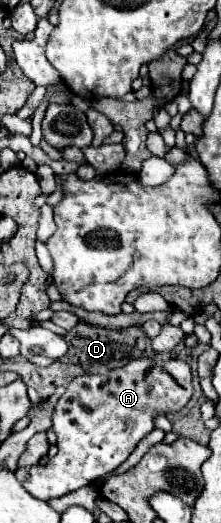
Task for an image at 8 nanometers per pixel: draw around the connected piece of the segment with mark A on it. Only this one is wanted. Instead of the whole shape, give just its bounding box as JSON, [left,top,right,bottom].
[16,357,192,501]

